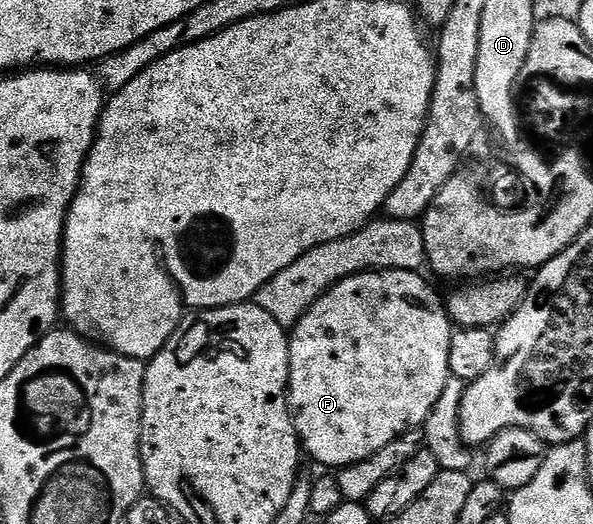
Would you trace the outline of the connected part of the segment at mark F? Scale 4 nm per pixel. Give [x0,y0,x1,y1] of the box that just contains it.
[286,269,452,468]

